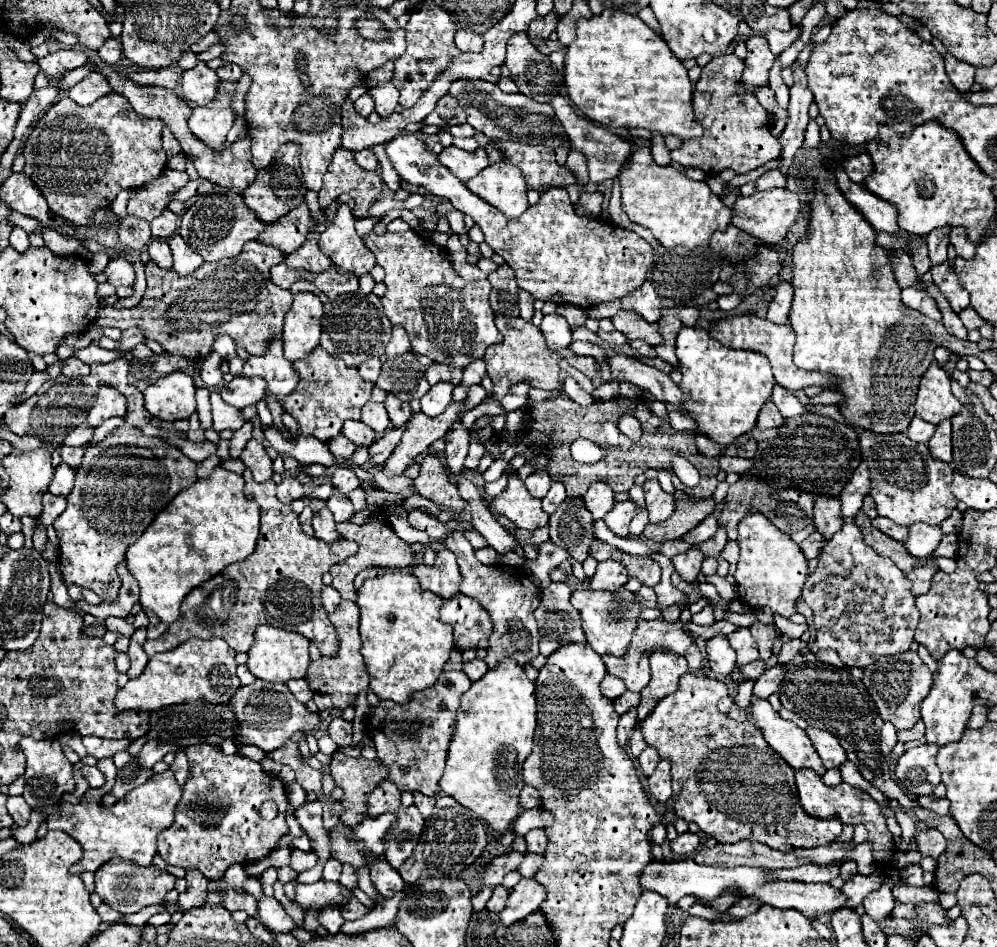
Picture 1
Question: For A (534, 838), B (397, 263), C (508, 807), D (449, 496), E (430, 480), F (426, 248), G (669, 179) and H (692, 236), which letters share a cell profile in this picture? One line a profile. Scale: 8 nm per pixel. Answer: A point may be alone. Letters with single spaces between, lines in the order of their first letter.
A
B F
C
D E
G H

